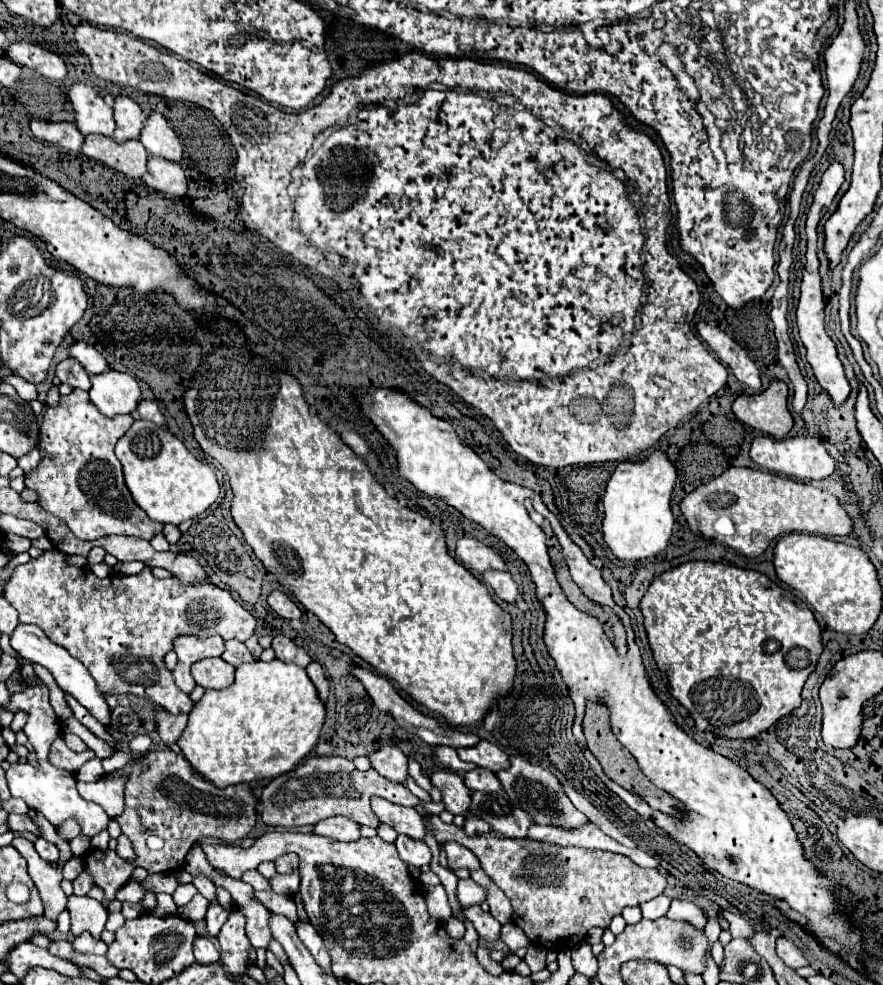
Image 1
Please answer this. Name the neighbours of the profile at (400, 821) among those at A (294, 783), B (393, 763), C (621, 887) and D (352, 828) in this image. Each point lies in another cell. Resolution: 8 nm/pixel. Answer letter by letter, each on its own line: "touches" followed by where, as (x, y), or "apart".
A: touches (387, 801)
B: apart
C: touches (424, 824)
D: apart

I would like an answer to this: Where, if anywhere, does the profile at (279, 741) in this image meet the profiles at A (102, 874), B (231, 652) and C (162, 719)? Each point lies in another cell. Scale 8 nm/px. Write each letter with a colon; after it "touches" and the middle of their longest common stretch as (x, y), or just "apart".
A: touches (209, 780)
B: touches (246, 663)
C: touches (183, 728)

